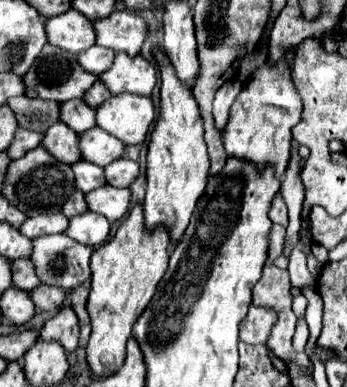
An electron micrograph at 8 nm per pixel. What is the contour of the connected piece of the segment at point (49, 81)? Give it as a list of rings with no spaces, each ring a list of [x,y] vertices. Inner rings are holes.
[[[51,44],[43,46],[39,58],[31,66],[31,72],[27,72],[23,76],[25,96],[29,96],[29,98],[43,98],[43,100],[55,100],[55,102],[67,102],[71,98],[81,98],[83,92],[87,88],[91,88],[91,84],[95,80],[97,80],[95,74],[89,74],[83,68],[79,68],[79,64],[77,64],[73,54],[63,52],[61,48],[55,48]]]

